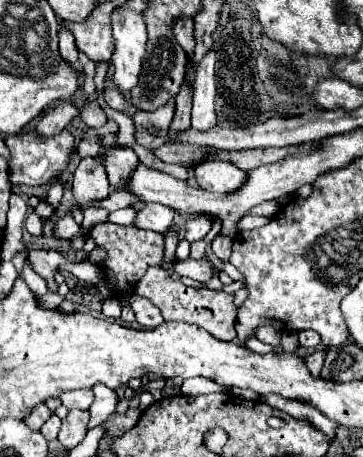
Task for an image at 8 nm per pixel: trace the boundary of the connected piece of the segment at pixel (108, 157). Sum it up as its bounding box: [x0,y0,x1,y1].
[96,147,138,191]

